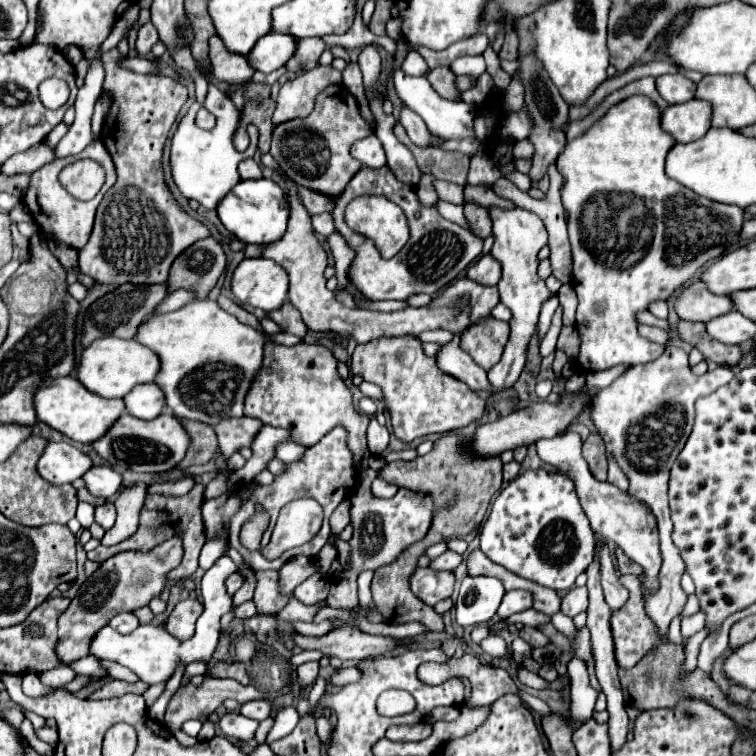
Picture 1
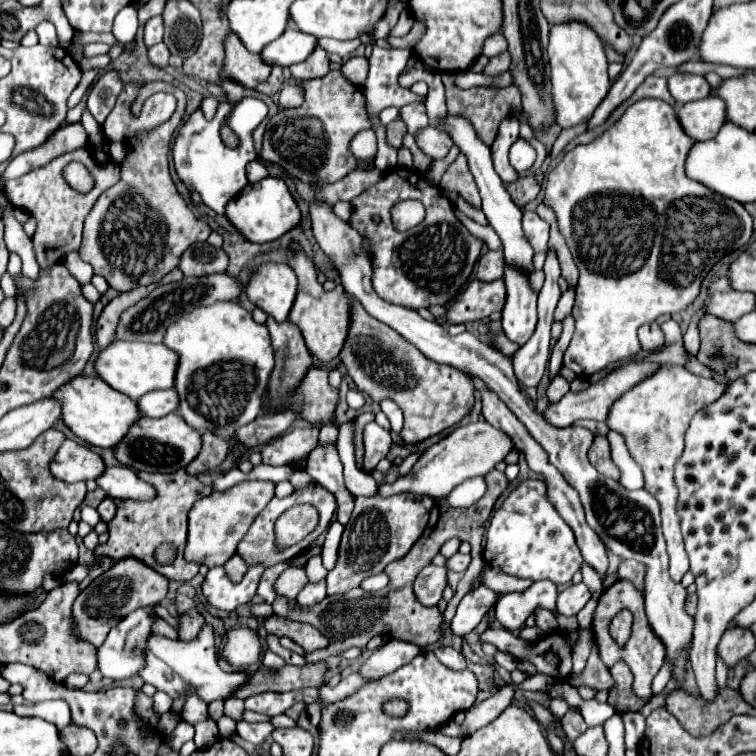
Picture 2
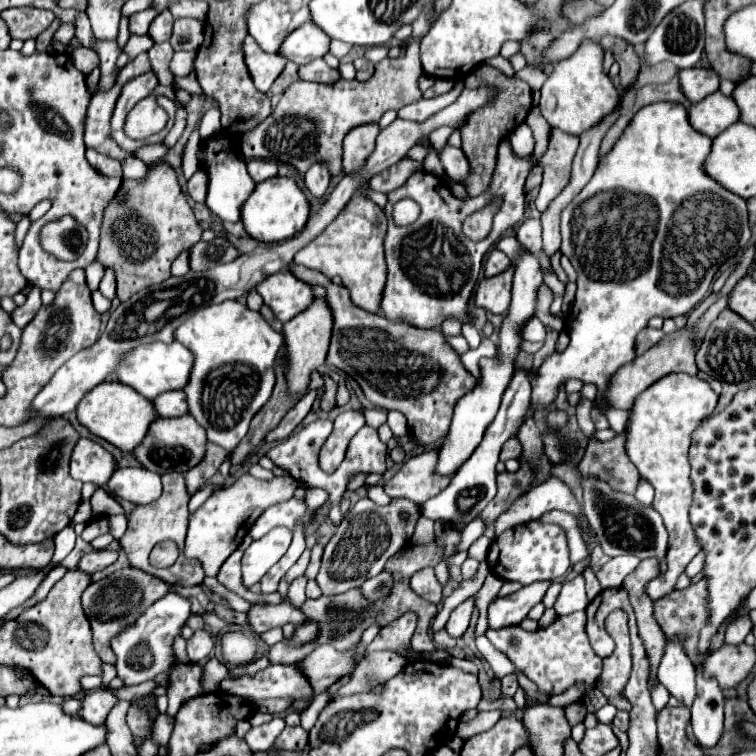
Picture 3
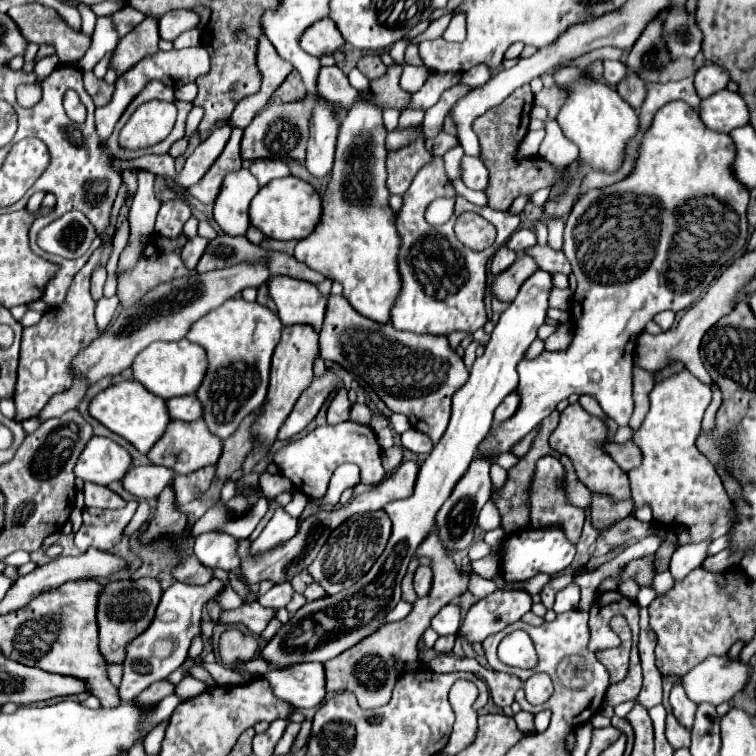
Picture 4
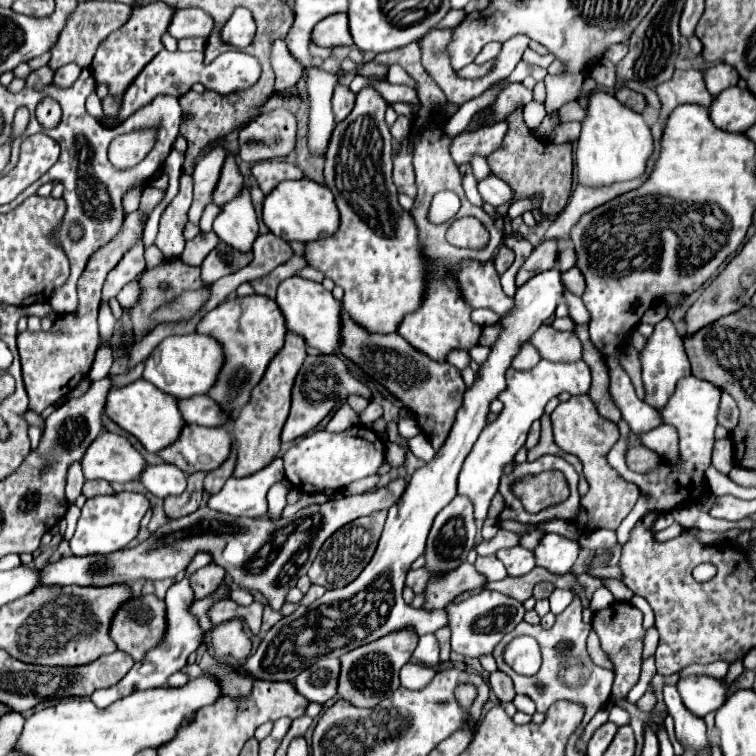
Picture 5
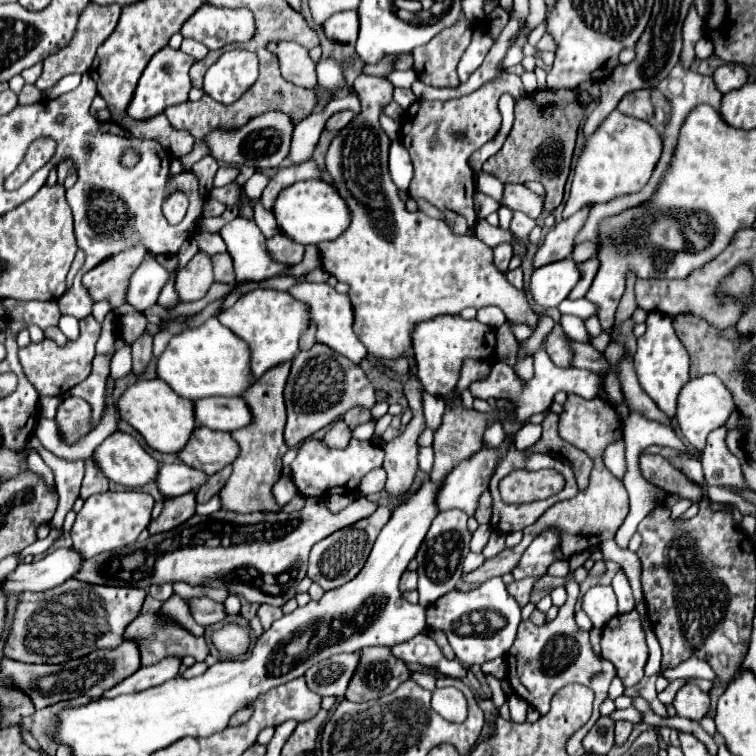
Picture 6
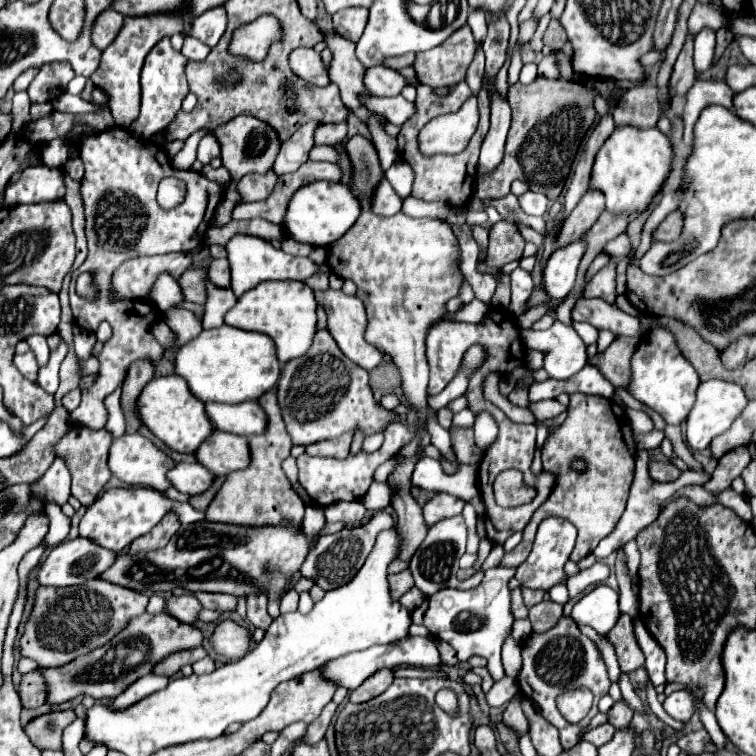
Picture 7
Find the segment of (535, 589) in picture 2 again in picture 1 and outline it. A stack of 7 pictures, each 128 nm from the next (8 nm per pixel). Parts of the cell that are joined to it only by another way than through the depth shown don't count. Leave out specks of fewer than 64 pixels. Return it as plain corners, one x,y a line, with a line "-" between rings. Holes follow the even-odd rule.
511,590
505,593
497,614
502,620
506,620
512,614
524,612
524,610
531,608
531,606
532,596
530,592
526,590
-
556,612
554,616
552,616
552,624
562,632
562,634
576,634
576,626
572,624
572,618
568,618
566,614
562,614
562,612

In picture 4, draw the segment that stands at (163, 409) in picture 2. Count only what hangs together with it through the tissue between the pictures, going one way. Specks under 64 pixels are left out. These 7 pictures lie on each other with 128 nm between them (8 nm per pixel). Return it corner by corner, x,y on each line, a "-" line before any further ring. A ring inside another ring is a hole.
178,396
168,400
168,412
174,420
194,422
202,418
202,404
196,396

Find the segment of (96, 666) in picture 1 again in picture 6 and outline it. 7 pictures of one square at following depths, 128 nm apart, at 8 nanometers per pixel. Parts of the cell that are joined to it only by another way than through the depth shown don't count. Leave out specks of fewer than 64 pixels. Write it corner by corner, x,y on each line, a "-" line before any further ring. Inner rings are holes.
168,658
162,660
162,664
154,664
154,666
142,666
136,674
132,674
130,678
126,678
124,682
120,682
118,686
114,686
112,690
104,692
104,696
120,696
120,694
136,694
142,692
146,688
154,688
164,684
170,678
178,676
178,668
180,668
180,660
176,658

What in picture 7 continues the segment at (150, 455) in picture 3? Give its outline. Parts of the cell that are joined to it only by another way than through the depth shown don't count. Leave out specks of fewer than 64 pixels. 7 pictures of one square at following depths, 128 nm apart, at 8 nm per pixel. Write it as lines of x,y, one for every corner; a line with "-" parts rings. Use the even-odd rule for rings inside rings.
216,430
198,450
196,458
216,476
244,470
250,464
248,438

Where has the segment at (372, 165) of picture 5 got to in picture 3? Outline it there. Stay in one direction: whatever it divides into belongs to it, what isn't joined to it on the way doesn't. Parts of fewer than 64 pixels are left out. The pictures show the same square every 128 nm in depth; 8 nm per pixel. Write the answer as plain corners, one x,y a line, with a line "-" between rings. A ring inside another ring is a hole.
376,122
362,124
358,128
352,128
344,138
344,154
342,154
342,168
344,174
356,172
364,168
368,156
372,154
374,140
380,132
380,126
-
368,182
360,184
352,194
352,198
348,200
348,204
336,216
336,220
328,224
328,228
316,240
298,250
294,262
306,268
314,268
326,276
340,276
342,284
350,292
352,302
362,310
376,314
380,312
382,292
388,276
384,256
384,238
388,220
384,216
384,210
366,196
368,190
370,190

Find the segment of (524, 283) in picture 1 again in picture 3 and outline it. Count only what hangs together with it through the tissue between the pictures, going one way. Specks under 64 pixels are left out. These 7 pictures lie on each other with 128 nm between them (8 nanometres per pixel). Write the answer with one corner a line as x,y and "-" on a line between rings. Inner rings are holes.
524,220
516,230
516,238
533,254
538,254
543,248
540,220
-
533,316
524,325
524,340
528,342
544,342
546,333
546,326
536,316

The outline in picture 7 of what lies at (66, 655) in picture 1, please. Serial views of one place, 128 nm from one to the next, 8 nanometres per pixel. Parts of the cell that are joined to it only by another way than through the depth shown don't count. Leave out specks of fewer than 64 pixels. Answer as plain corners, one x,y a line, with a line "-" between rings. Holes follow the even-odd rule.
196,648
192,652
176,652
172,656
168,656
168,660
162,660
160,664
156,664
154,674
158,676
174,676
176,672
180,672
180,668
184,664
194,664
198,660
202,660
206,656
204,648

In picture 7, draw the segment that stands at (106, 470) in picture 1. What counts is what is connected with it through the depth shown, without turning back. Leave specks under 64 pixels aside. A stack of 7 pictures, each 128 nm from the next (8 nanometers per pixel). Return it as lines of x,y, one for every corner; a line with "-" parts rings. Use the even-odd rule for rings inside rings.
180,462
180,464
176,464
176,468
172,468
172,472
168,472
168,478
170,478
172,486
176,486
180,492
194,496
194,494
206,492
212,486
216,476
198,462
194,462
194,464

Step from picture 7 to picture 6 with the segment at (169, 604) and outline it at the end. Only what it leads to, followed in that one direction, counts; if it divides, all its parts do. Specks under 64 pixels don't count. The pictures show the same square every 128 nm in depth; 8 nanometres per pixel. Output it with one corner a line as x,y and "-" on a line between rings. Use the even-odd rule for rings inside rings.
190,598
188,606
190,606
190,612
192,612
192,618
200,626
210,626
210,624
216,624
216,622
226,618
224,606
210,600
210,598

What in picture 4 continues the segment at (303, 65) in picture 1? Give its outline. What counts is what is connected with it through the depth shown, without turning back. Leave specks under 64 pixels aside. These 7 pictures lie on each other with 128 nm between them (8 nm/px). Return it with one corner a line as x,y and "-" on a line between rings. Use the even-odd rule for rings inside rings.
338,66
322,68
320,80
318,80
318,88
320,88
320,94
330,104
334,104
336,108
340,108
342,112
348,112
348,108
358,98
358,90
354,90
350,86
348,76

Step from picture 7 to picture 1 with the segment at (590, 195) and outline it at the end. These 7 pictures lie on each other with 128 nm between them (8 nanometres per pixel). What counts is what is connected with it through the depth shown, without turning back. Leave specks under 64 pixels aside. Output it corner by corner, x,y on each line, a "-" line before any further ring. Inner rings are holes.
288,182
288,202
290,202
290,220
286,234
264,248
264,256
278,262
290,276
290,290
288,300
292,306
302,314
304,324
312,332
336,332
342,338
354,338
358,344
368,342
376,336
404,336
412,334
418,336
424,330
450,330
454,334
460,334
468,326
476,324
480,318
490,316
492,308
500,302
498,288
496,286
482,286
470,278
458,278
450,288
440,292
440,296
434,296
428,308
406,308
400,312
372,312
372,310
360,310
360,308
348,308
340,304
340,300
326,288
324,268
328,264
328,256
324,248
318,244
310,214
300,204
300,198
296,196
296,186

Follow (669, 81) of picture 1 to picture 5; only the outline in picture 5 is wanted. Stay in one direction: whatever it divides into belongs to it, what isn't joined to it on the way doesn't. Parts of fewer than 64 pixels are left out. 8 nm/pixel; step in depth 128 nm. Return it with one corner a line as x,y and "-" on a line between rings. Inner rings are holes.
716,64
704,72
704,82
712,96
718,96
722,90
730,86
736,86
738,80
740,80
738,72
728,64

